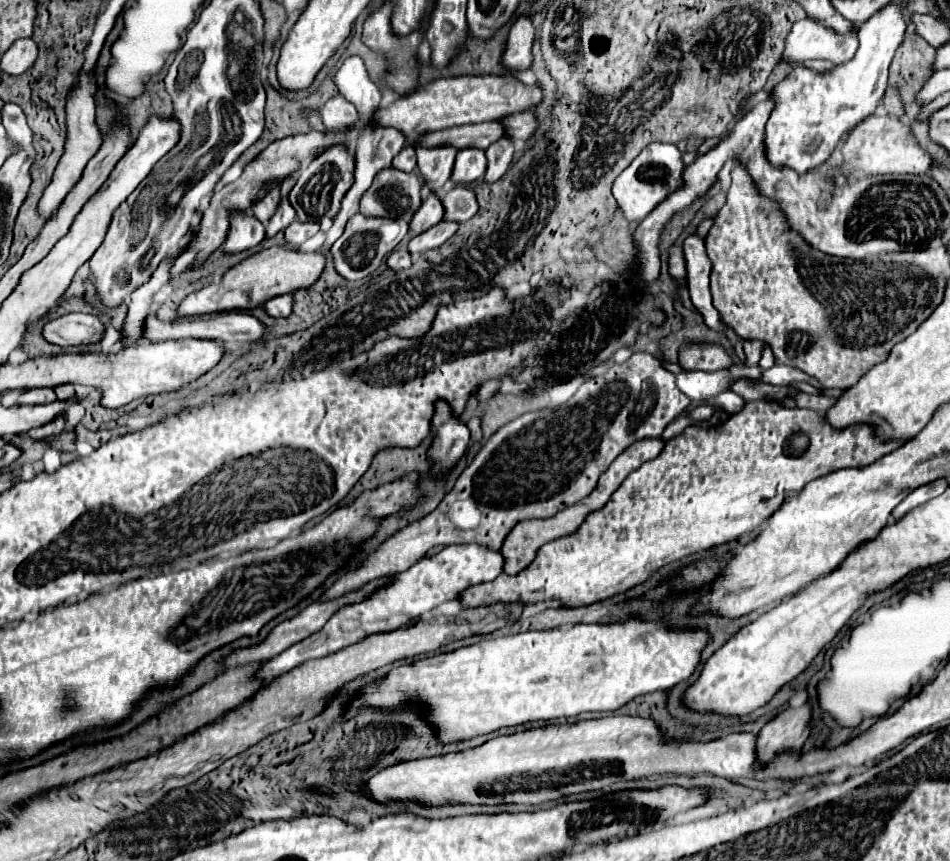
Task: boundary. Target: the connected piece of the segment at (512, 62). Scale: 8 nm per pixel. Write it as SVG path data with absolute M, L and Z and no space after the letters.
M518 18L506 42L502 62L514 70L526 70L532 66L532 42L534 42L534 22L530 18Z

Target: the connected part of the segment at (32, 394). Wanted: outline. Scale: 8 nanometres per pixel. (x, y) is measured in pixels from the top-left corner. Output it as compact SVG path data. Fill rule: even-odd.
M34 388L34 390L24 390L18 398L18 404L48 404L54 400L56 394L52 388Z

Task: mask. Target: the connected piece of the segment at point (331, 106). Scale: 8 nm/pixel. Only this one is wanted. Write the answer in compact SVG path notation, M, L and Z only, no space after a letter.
M340 94L330 98L322 108L322 122L326 126L326 130L334 132L348 132L350 128L354 128L358 124L358 114L356 108L344 100Z

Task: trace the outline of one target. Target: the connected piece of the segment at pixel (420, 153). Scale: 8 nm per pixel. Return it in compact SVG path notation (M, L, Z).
M412 144L412 148L416 150L420 174L424 176L426 184L438 192L450 180L454 156L458 150L454 150L454 146L434 146L434 150L426 150L426 146L418 144Z

